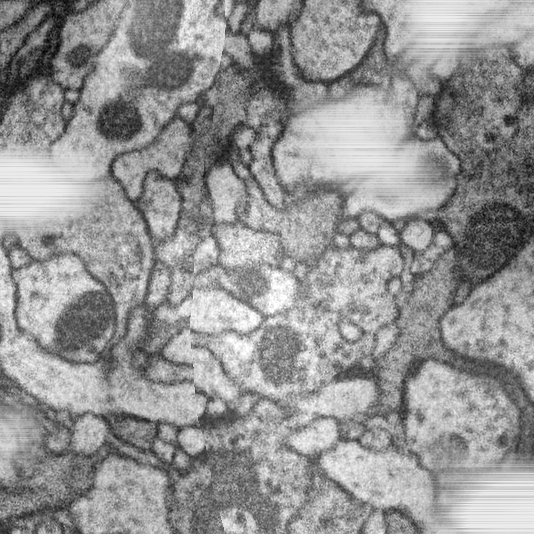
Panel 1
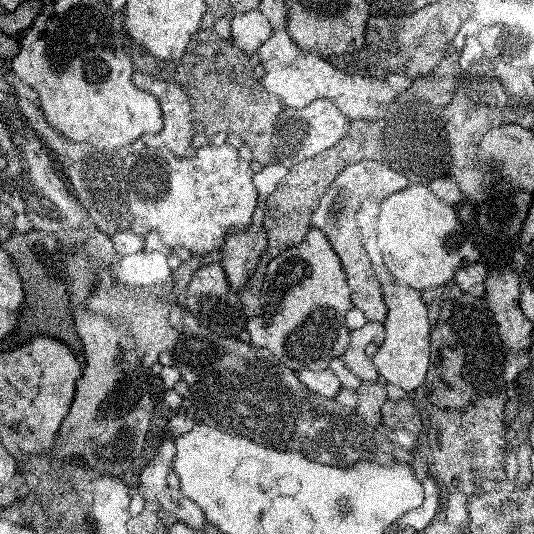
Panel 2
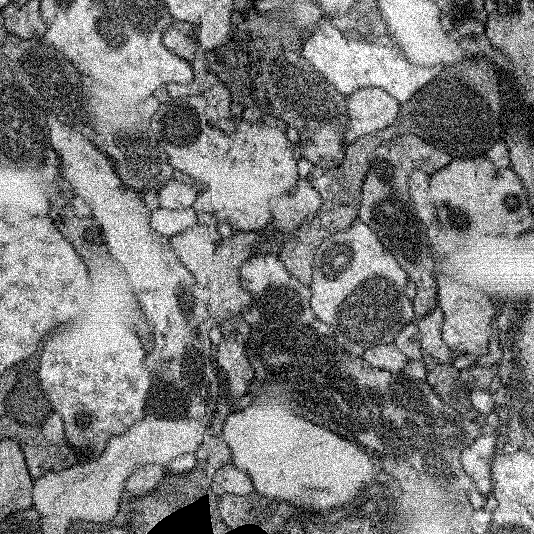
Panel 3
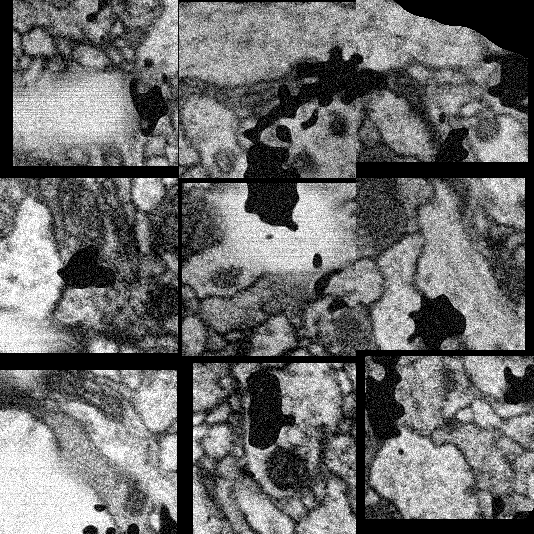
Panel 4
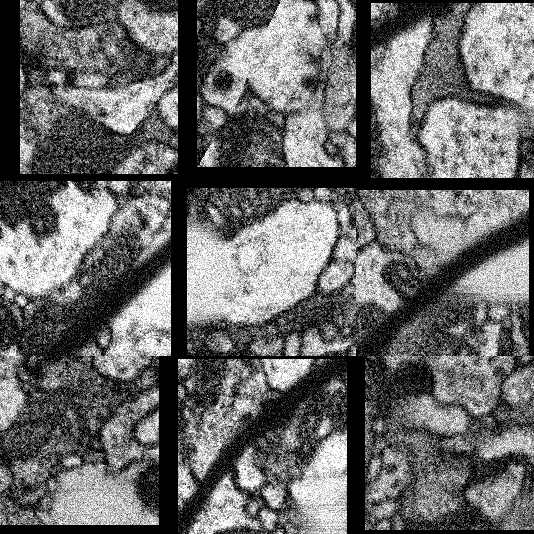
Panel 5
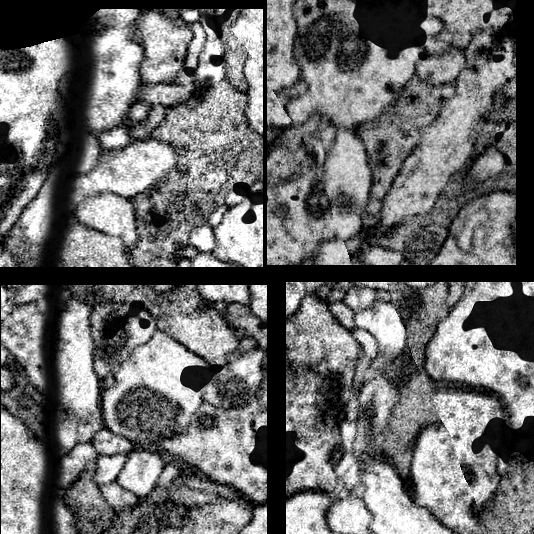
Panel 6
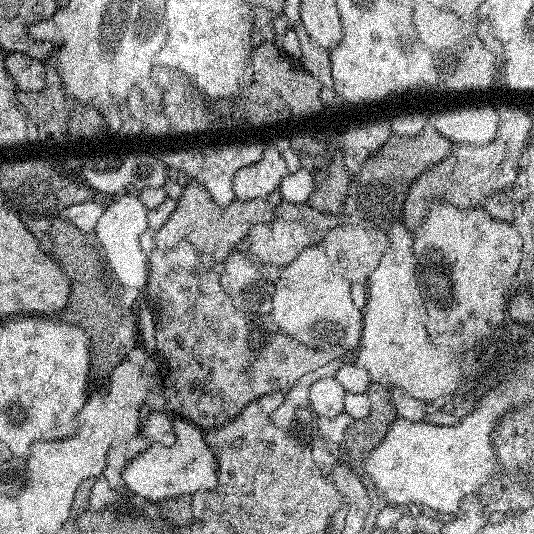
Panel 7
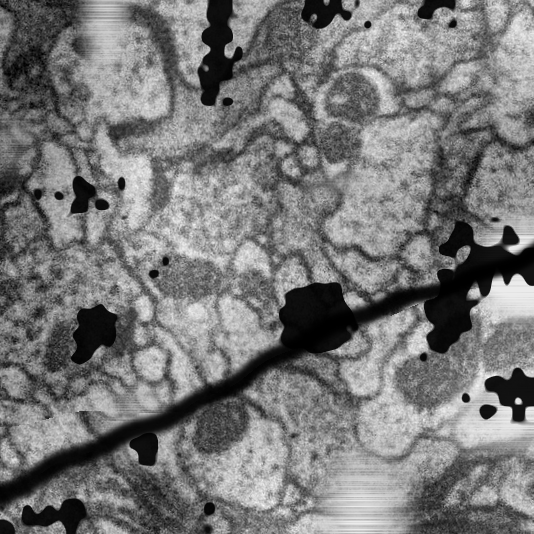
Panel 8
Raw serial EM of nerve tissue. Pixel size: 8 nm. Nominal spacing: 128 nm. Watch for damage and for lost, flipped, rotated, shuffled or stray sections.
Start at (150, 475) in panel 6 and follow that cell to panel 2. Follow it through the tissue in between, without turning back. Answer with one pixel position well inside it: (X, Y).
(324, 383)

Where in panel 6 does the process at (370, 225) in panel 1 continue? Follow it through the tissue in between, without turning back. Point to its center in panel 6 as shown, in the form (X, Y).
(357, 299)

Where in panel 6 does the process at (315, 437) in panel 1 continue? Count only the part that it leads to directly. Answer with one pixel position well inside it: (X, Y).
(348, 517)

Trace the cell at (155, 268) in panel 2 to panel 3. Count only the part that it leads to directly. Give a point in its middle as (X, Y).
(166, 224)

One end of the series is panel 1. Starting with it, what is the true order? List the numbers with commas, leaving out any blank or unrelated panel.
1, 8, 7, 6, 4, 3, 5, 2

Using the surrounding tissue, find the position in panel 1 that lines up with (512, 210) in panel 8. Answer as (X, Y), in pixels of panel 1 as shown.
(317, 25)

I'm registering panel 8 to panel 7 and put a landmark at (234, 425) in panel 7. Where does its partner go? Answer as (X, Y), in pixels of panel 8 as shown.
(116, 267)

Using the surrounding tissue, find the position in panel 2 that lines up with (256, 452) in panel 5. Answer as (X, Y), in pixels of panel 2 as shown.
(409, 494)

